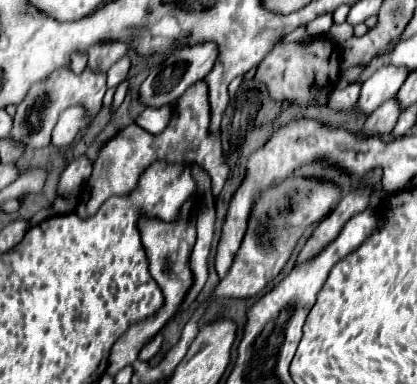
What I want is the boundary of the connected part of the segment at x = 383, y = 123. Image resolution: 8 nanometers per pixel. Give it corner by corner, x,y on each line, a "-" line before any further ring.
389,100
385,102
381,108
377,108
373,114
369,114
369,118
365,120
365,134
371,136
379,136
379,134
389,134
399,118
401,110
397,106
397,102

